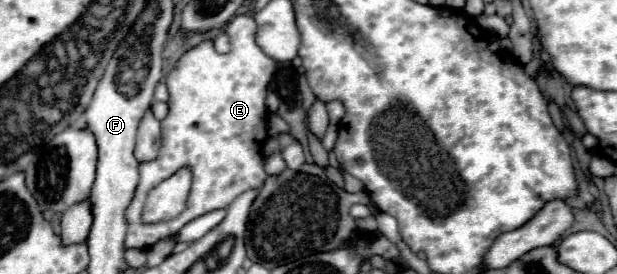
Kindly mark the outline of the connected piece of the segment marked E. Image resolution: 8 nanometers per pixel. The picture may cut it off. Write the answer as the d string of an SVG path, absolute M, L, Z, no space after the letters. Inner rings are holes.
M235 16L227 24L227 34L231 40L231 50L227 54L219 54L213 48L213 40L203 40L187 50L167 74L169 112L161 120L161 150L153 162L139 166L139 186L127 210L127 248L145 250L159 240L173 238L193 218L227 208L239 194L261 188L267 178L261 154L261 142L267 138L265 96L277 66L255 42L253 16ZM179 168L189 168L193 174L185 210L177 218L165 222L143 222L141 214L147 192L171 178Z

